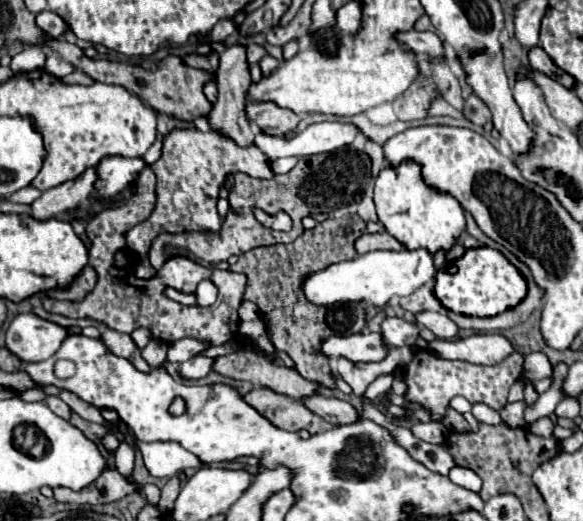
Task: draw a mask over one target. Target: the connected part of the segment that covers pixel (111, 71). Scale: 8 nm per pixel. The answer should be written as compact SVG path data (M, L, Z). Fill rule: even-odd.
M51 40L51 42L47 42L47 46L51 50L55 50L63 60L71 62L75 68L89 74L95 82L119 84L119 86L127 88L131 94L139 96L151 108L155 108L159 112L165 112L167 116L175 116L175 118L181 118L181 120L195 120L197 116L207 116L213 108L205 94L203 94L203 86L213 78L213 73L197 70L197 68L189 68L177 56L167 56L155 72L149 72L149 70L143 70L141 66L131 66L131 64L123 64L123 62L91 60L83 54L81 48L73 46L65 40Z

